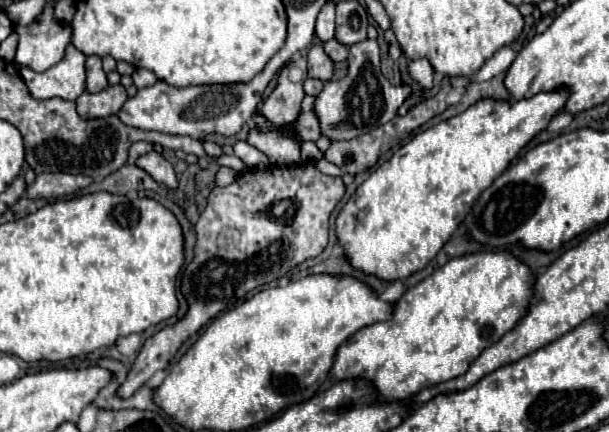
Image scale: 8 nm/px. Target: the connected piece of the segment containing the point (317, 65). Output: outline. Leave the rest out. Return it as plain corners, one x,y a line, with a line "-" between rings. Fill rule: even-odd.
321,44
311,46
309,56
307,56
307,68
309,68
309,78
317,78
321,82
329,82
331,80
331,76
333,76
333,62
323,52

